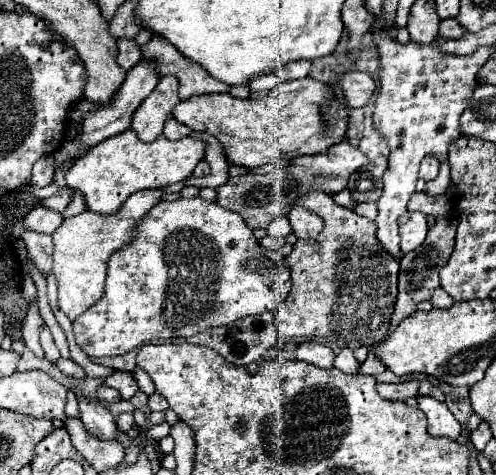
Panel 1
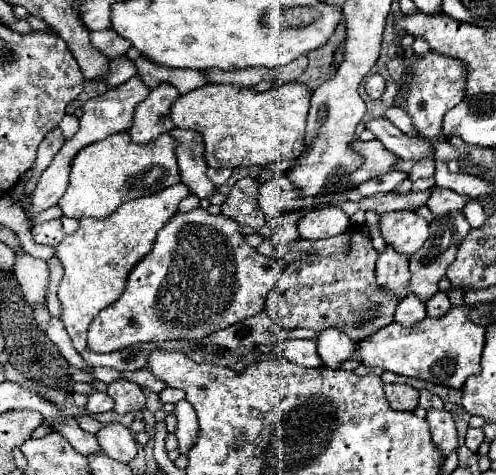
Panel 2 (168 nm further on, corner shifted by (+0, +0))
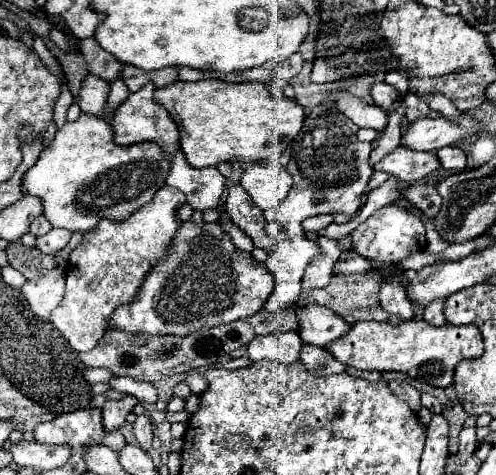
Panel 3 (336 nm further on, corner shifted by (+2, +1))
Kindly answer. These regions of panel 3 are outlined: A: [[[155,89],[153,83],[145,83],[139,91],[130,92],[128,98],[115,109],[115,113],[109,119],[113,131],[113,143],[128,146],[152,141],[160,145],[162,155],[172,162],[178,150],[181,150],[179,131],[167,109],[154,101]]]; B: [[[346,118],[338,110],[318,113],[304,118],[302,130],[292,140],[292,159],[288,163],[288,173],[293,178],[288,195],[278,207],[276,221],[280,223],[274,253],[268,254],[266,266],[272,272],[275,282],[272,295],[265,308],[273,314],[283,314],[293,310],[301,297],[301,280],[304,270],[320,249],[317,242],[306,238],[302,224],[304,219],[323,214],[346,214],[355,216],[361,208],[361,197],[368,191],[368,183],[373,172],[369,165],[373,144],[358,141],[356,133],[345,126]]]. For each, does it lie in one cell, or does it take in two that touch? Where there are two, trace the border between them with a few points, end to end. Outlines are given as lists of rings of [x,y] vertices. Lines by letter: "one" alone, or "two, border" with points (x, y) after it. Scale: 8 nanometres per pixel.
A: one
B: one

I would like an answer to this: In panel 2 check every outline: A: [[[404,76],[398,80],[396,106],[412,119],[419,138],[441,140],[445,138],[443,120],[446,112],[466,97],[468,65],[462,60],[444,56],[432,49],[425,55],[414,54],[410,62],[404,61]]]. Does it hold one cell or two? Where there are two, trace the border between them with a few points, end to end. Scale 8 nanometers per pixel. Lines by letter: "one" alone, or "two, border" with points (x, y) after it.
A: one

